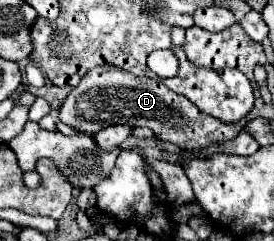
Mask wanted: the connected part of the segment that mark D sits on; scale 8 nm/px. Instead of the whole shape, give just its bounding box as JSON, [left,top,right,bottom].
[59,67,245,151]

